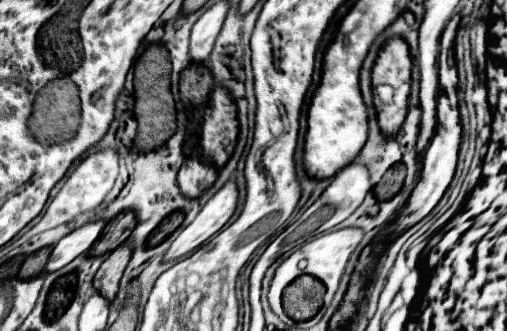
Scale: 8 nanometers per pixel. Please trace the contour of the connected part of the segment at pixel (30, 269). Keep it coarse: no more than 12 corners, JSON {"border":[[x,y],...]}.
{"border":[[52,248],[30,254],[24,260],[18,278],[30,280],[42,274]]}

